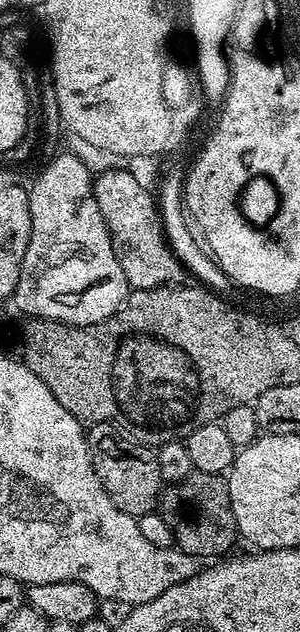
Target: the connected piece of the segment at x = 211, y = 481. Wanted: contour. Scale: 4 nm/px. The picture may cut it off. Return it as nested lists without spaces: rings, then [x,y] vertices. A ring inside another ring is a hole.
[[[193,470],[187,479],[169,486],[161,494],[158,508],[168,515],[173,540],[186,554],[201,559],[216,559],[225,556],[239,538],[237,520],[234,519],[234,511],[230,505],[228,483],[221,474]]]

